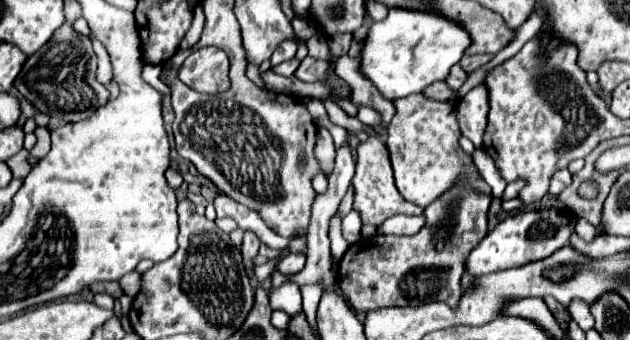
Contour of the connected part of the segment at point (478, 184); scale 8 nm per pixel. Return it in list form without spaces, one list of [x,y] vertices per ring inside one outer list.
[[[408,95],[404,99],[392,101],[396,113],[388,125],[386,147],[390,151],[396,187],[400,195],[420,207],[428,207],[428,203],[436,201],[444,191],[450,191],[460,181],[468,181],[468,185],[484,195],[492,195],[490,185],[478,173],[472,155],[466,155],[458,145],[460,127],[456,119],[456,105],[446,101],[434,101],[420,95]]]

